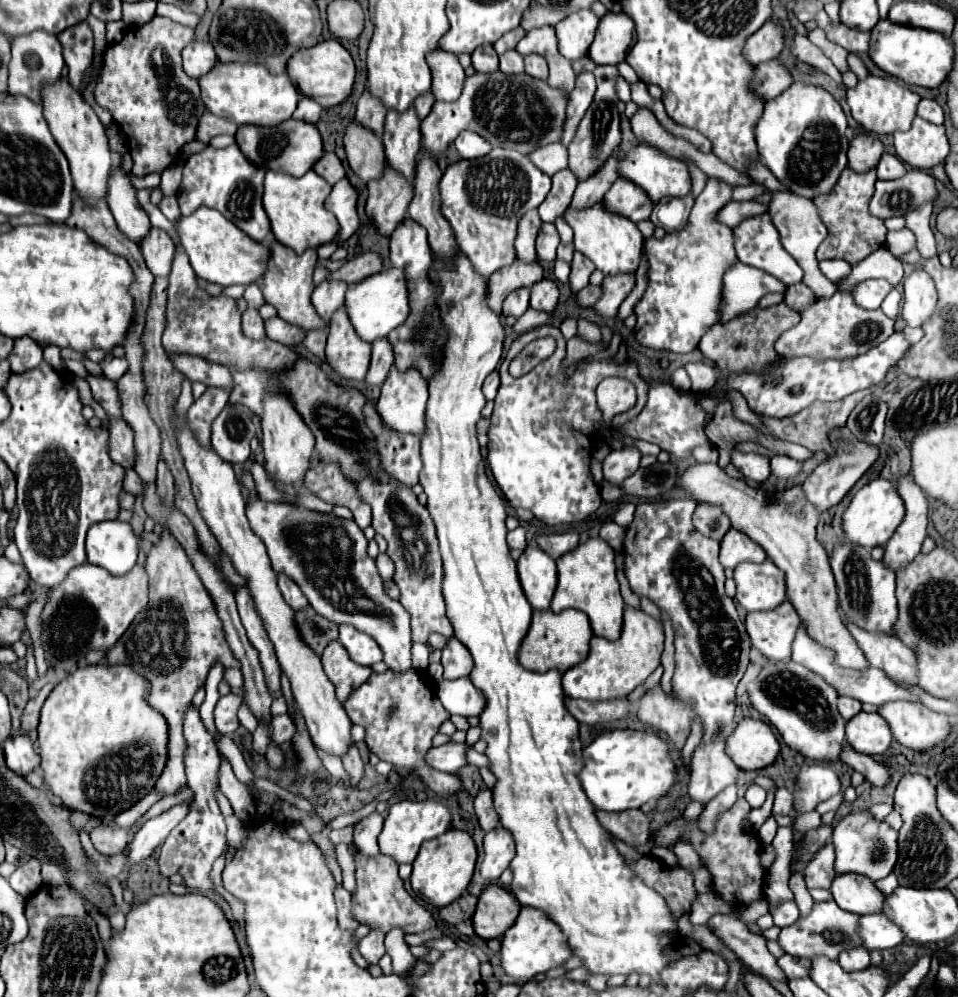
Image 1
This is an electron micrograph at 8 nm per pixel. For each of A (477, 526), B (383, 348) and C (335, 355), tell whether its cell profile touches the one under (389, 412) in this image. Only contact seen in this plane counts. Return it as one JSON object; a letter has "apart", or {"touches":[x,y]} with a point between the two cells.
{"A":{"touches":[425,409]},"B":{"touches":[386,376]},"C":"apart"}

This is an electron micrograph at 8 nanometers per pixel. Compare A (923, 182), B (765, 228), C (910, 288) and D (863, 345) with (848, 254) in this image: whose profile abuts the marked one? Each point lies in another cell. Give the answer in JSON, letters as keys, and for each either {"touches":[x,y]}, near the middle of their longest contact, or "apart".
{"A":{"touches":[869,204]},"B":"apart","C":"apart","D":"apart"}

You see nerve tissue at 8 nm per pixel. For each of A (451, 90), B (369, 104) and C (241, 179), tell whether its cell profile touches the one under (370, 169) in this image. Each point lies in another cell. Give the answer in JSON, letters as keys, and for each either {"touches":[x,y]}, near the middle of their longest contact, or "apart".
{"A":"apart","B":{"touches":[367,127]},"C":"apart"}

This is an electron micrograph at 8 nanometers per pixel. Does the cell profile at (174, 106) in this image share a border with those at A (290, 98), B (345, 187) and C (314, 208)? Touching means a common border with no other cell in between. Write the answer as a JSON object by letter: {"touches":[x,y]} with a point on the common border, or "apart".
{"A":{"touches":[201,96]},"B":"apart","C":"apart"}

